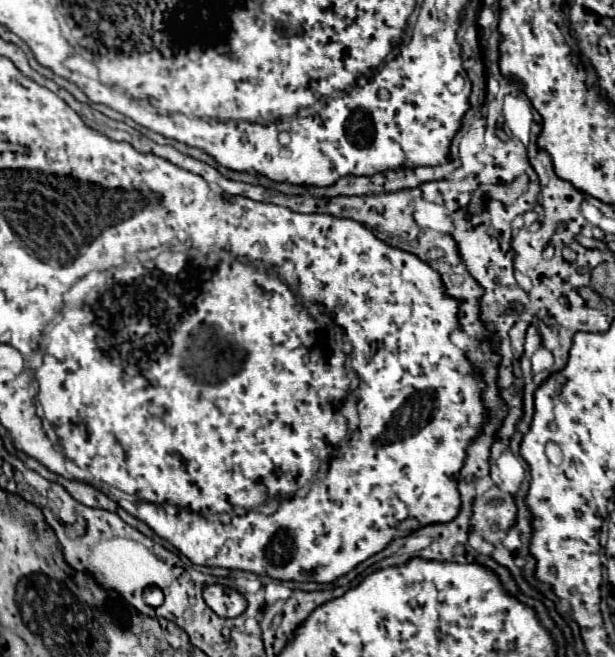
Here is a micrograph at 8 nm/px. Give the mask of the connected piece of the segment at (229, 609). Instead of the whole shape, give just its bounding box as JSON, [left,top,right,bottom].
[203,584,247,618]

